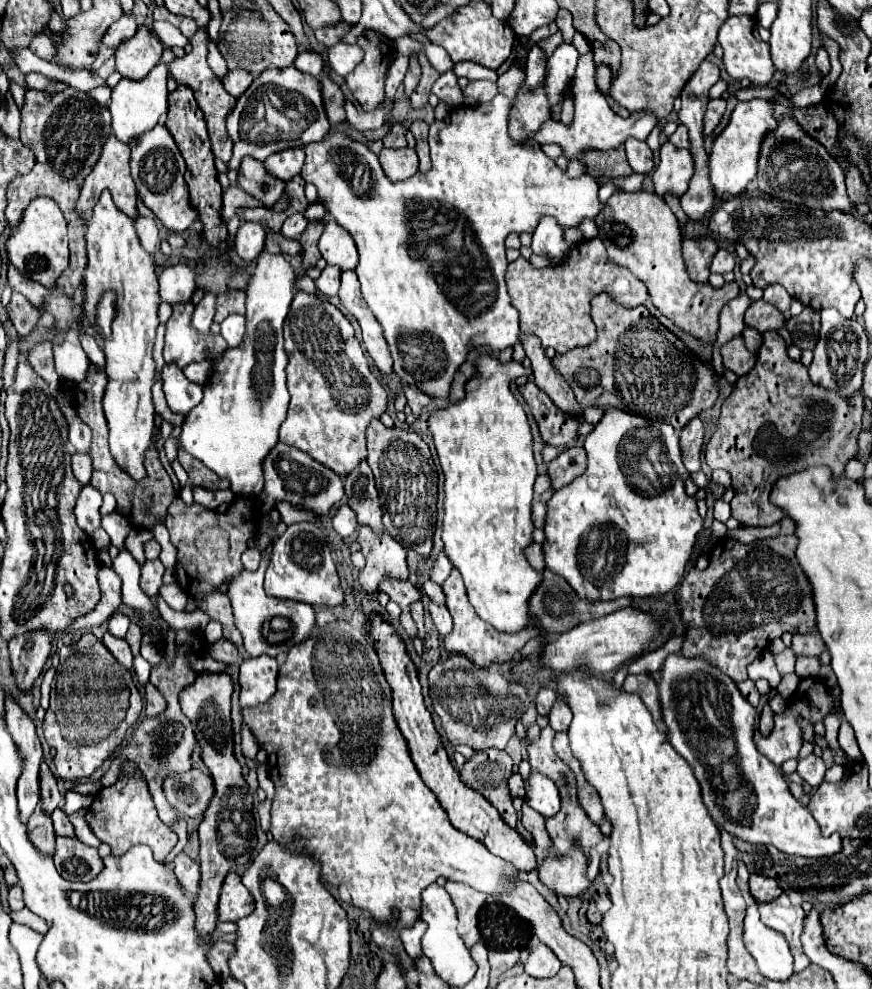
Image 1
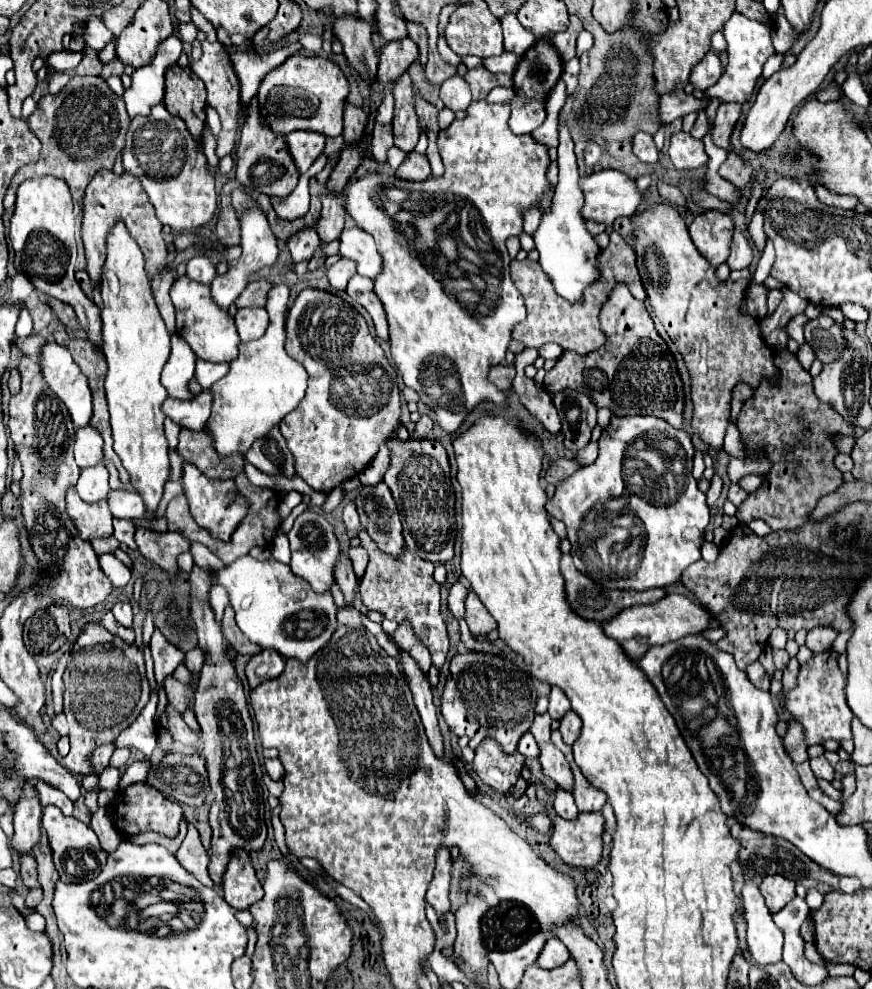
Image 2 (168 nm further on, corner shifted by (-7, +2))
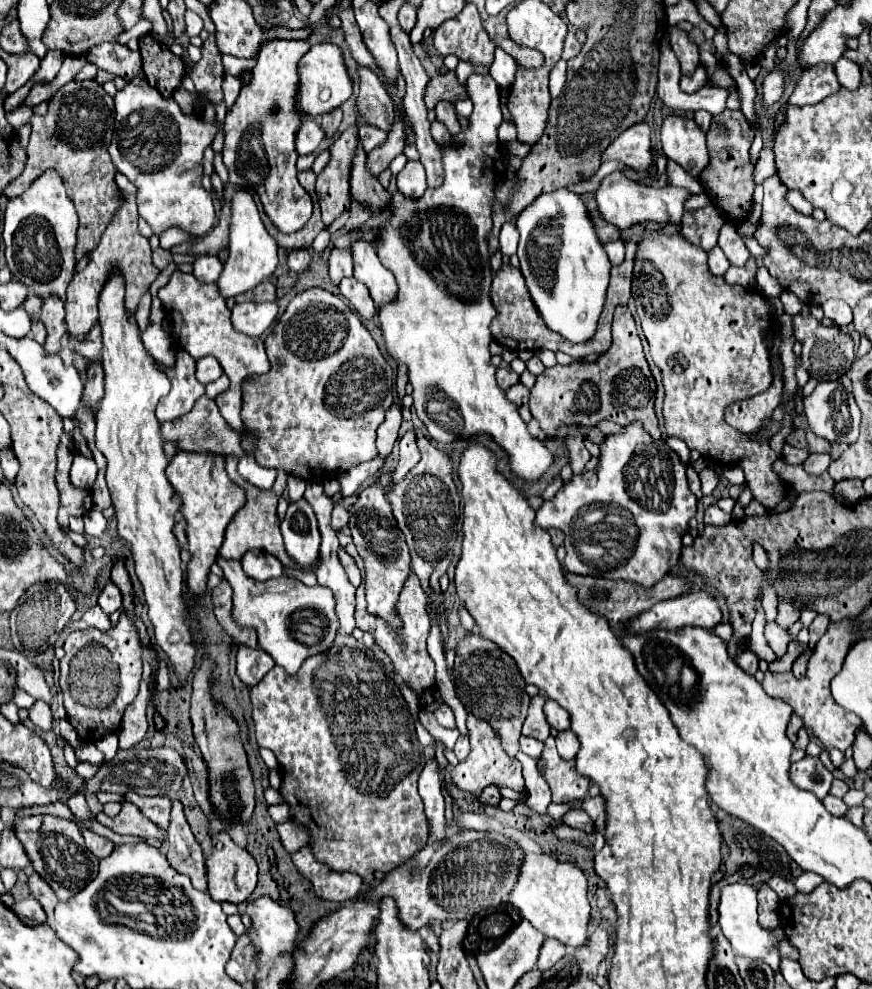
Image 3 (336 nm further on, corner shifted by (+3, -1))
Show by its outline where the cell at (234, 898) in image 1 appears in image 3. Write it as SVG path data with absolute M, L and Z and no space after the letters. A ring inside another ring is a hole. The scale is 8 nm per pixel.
M222 830L212 836L214 840L214 852L206 860L206 872L208 872L208 892L216 902L230 902L230 904L240 904L246 902L248 896L256 888L256 860L240 846L232 842L232 838Z

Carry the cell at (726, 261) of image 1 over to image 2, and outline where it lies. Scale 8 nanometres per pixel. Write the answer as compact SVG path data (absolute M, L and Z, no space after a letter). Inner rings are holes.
M734 231L734 241L732 241L732 253L728 257L728 265L730 269L744 269L750 267L754 259L754 247L750 243L750 239L742 233L742 231Z

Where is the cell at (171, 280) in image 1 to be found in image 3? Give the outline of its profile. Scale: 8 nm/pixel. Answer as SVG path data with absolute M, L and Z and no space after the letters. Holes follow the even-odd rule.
M200 256L200 258L196 258L196 262L192 266L194 266L192 274L200 282L216 282L224 268L222 262L218 260L218 256Z

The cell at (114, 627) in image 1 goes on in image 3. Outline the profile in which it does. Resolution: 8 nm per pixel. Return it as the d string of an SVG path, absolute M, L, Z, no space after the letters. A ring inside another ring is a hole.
M108 582L106 588L100 592L100 596L98 596L98 606L100 606L108 616L110 616L112 612L116 612L116 610L122 608L120 590L118 590L112 582Z

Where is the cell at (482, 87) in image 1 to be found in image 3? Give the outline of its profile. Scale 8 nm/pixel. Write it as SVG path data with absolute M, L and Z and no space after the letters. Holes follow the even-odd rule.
M450 70L446 74L438 74L436 78L432 78L428 82L424 102L426 102L426 108L432 110L436 106L436 102L440 102L440 100L456 102L456 100L466 100L466 98L468 98L466 86L460 84L458 78L456 78L456 72Z

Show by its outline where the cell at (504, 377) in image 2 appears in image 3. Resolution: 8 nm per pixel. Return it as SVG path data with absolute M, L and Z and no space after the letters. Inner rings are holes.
M504 366L504 368L498 368L498 370L496 370L496 382L498 382L498 386L500 386L502 390L518 384L518 380L520 380L520 376L518 376L510 366Z

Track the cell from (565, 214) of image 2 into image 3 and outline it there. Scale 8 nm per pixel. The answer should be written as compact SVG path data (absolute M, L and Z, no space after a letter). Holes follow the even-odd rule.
M568 188L542 194L522 210L516 226L520 232L520 270L546 326L572 342L592 338L606 298L612 264L602 242L594 234L594 226L580 196Z

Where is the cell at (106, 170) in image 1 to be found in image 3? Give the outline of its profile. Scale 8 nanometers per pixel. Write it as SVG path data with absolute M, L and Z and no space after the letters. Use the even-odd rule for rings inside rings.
M124 194L120 208L114 212L114 218L110 220L110 226L106 226L98 246L90 252L88 256L88 266L76 274L68 286L68 300L66 300L66 324L68 324L68 334L84 340L88 330L96 324L98 320L98 294L108 278L108 274L120 268L126 278L126 308L128 312L134 312L142 294L146 294L148 286L160 276L160 270L152 264L152 248L148 238L144 238L138 232L138 212L136 212L136 196L134 194Z

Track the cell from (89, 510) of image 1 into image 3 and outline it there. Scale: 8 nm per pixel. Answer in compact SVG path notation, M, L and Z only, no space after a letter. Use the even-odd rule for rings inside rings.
M76 454L72 470L70 470L70 480L76 488L80 490L90 490L94 480L96 480L96 462L90 458L84 458L80 454Z

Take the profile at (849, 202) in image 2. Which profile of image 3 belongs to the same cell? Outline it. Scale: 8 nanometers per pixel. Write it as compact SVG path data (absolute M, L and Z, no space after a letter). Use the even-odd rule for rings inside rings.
M788 190L786 194L786 200L800 212L800 214L806 214L806 216L812 216L814 212L814 206L810 206L810 202L806 202L806 198L802 198L802 194L798 194L796 190Z

